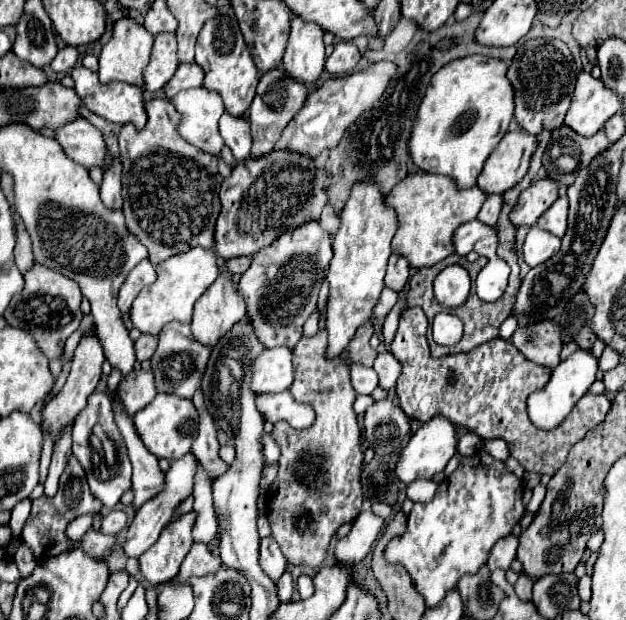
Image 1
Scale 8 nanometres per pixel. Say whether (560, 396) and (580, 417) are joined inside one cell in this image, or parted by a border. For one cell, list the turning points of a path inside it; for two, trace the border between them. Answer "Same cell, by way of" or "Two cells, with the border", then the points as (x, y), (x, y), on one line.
Two cells, with the border (552, 369), (547, 384), (543, 388), (535, 390), (526, 401), (529, 420), (538, 429), (546, 431), (557, 429), (574, 410), (579, 400), (588, 393)

